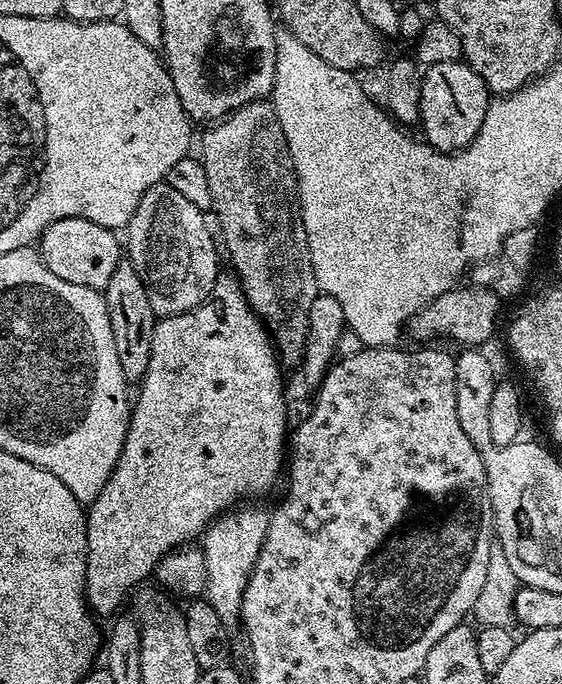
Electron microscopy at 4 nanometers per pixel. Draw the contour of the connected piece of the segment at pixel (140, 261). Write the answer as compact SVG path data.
M161 182L150 186L150 190L142 194L138 202L138 210L134 210L130 222L126 225L126 233L128 232L126 256L134 266L134 270L138 270L138 278L142 278L146 286L150 306L157 318L177 316L188 312L192 308L197 308L212 295L212 287L218 275L218 269L216 269L218 244L214 239L213 229L212 232L208 229L208 224L204 219L206 219L205 213L200 212L198 206L182 198L182 194L174 190L174 186Z

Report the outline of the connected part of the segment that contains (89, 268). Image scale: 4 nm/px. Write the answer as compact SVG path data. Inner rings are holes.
M62 218L40 236L38 251L46 270L62 278L62 282L102 290L122 262L122 240L116 236L119 235L113 229L98 226L86 218Z

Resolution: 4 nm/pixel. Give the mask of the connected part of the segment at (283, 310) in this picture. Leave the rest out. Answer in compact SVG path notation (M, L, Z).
M267 99L255 100L232 112L224 119L215 121L200 144L199 159L210 181L211 211L216 212L220 223L218 236L222 248L232 259L235 275L244 288L244 298L266 325L281 365L295 366L304 357L304 347L310 326L310 306L318 294L314 266L310 262L306 230L300 223L296 172L282 134L282 126L276 110Z

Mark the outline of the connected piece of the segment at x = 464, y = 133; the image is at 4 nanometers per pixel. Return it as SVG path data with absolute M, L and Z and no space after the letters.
M451 60L427 65L420 82L418 124L424 127L423 139L438 152L459 152L478 134L489 103L490 93L486 82L467 62Z

